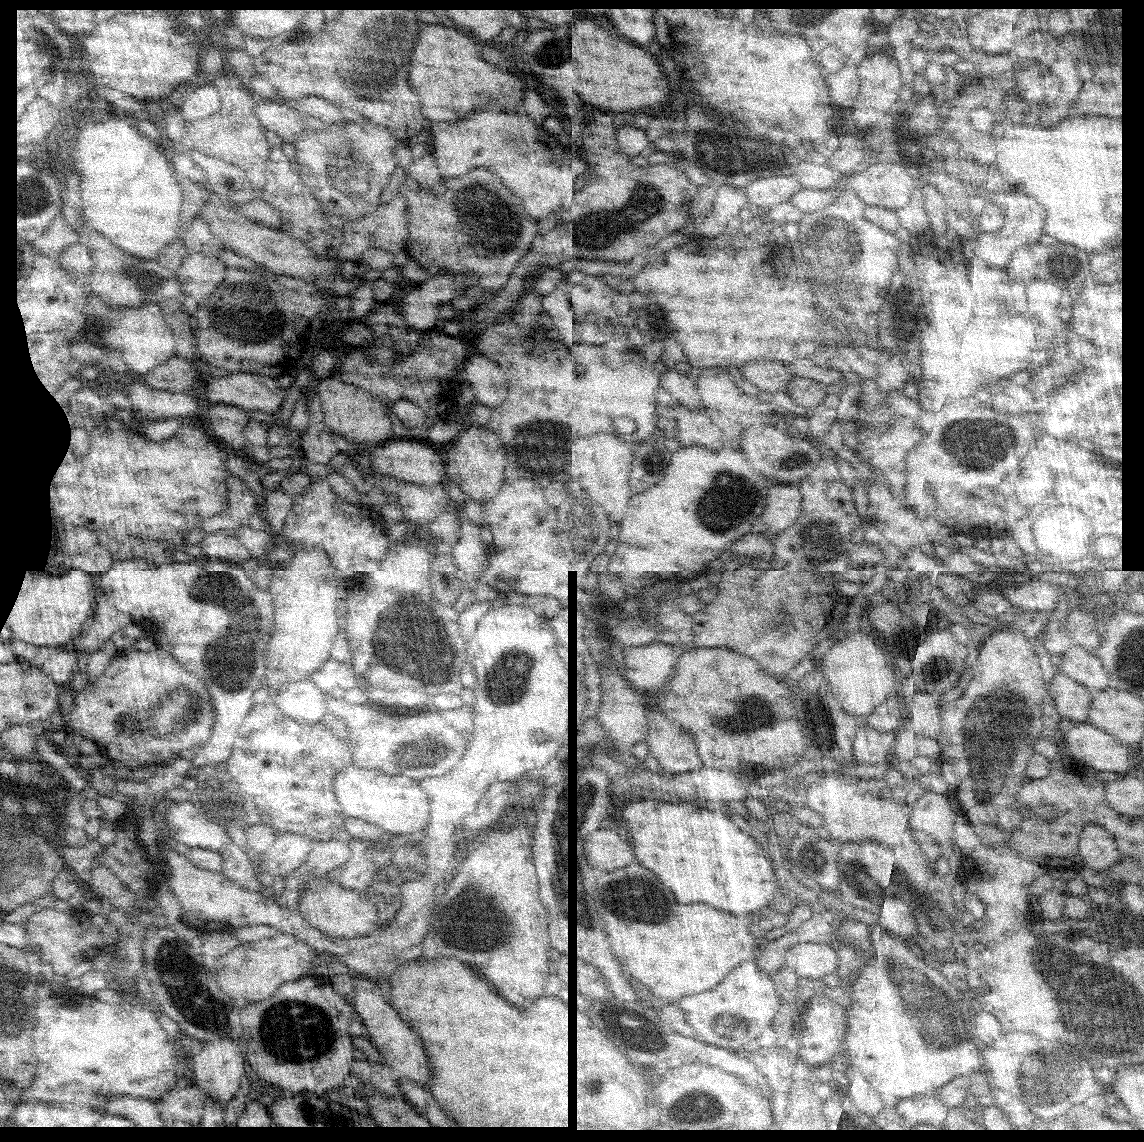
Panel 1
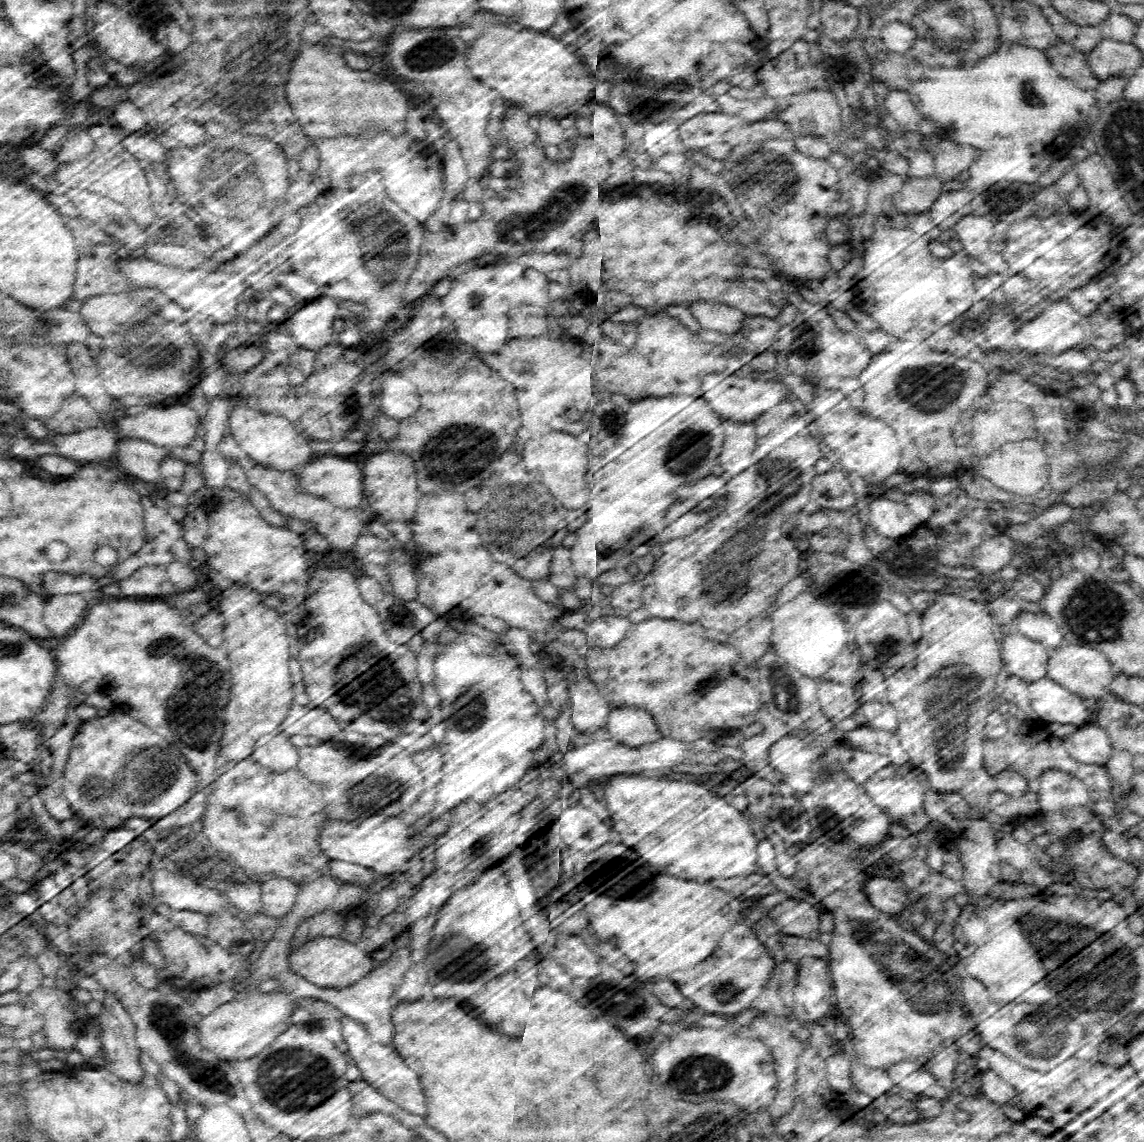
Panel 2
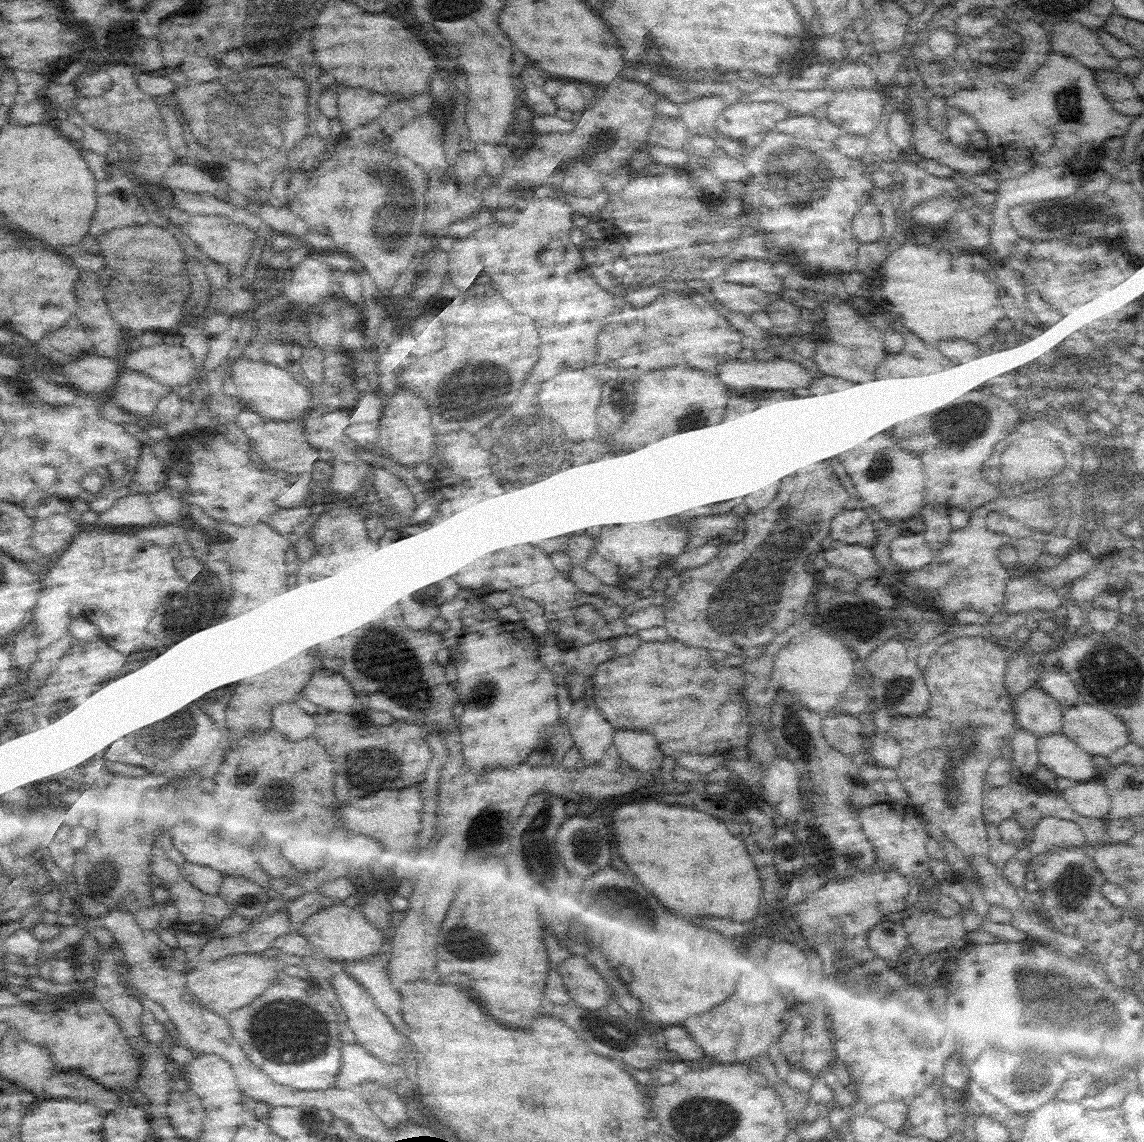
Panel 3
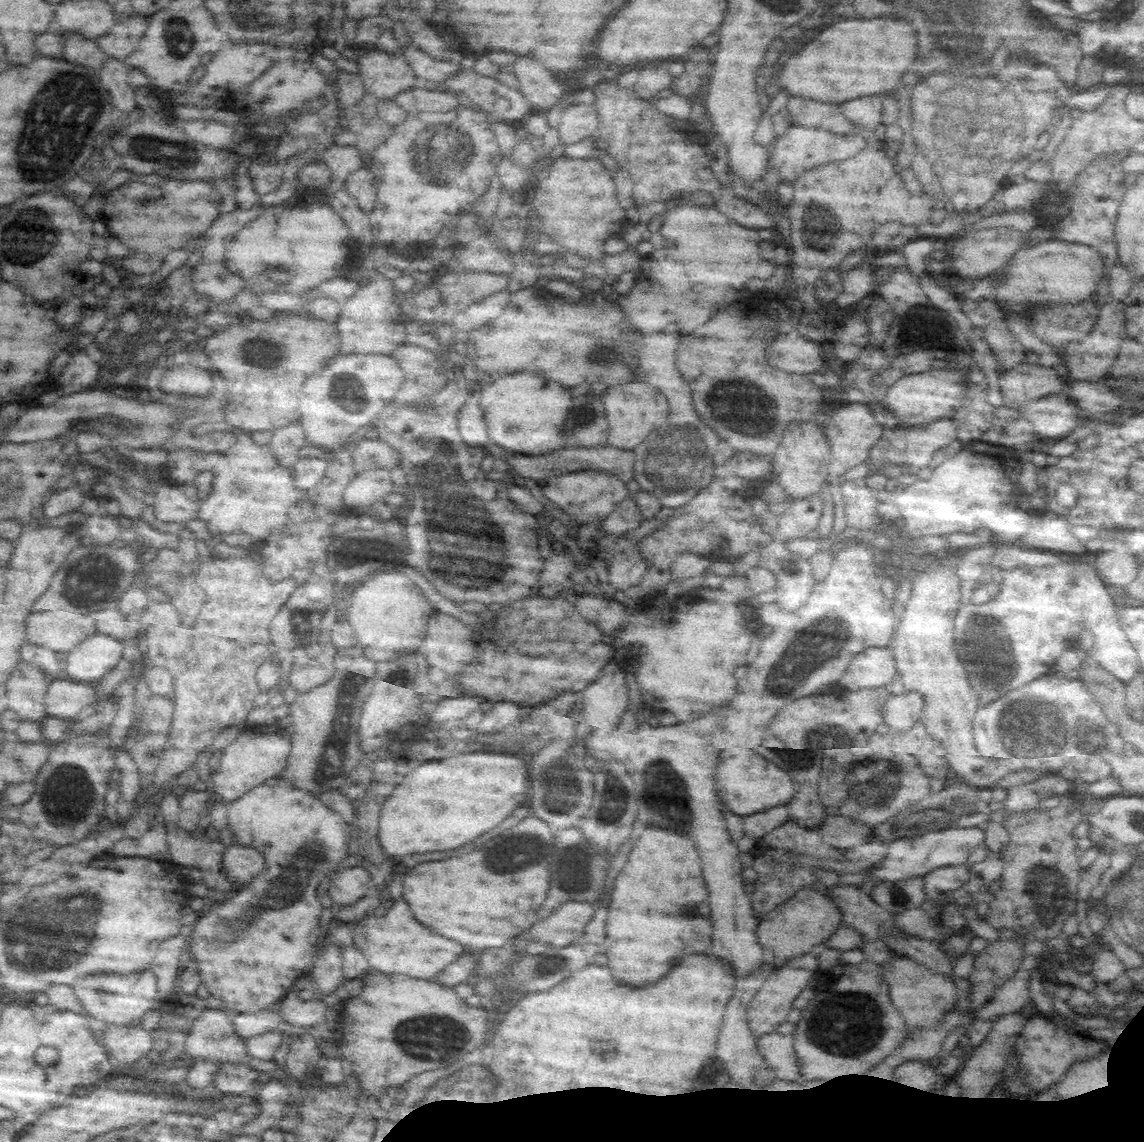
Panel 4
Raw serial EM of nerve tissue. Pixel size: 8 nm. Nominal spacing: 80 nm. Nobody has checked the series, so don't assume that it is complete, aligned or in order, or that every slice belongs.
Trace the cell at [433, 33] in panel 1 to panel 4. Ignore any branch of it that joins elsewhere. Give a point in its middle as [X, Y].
[851, 59]

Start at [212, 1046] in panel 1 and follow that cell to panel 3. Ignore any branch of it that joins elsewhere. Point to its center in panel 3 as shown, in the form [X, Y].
[210, 1077]

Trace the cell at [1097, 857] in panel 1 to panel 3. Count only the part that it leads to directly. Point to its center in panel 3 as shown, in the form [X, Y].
[1054, 834]

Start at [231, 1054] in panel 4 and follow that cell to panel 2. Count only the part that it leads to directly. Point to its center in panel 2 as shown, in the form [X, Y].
[942, 1062]

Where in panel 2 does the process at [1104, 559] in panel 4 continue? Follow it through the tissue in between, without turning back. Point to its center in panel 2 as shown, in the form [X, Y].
[64, 613]

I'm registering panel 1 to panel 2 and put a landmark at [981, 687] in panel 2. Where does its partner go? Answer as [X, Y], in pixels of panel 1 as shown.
[1026, 725]

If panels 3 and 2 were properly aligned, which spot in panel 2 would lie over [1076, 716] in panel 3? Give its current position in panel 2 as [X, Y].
[1065, 660]

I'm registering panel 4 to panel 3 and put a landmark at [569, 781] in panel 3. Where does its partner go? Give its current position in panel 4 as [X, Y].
[583, 735]

